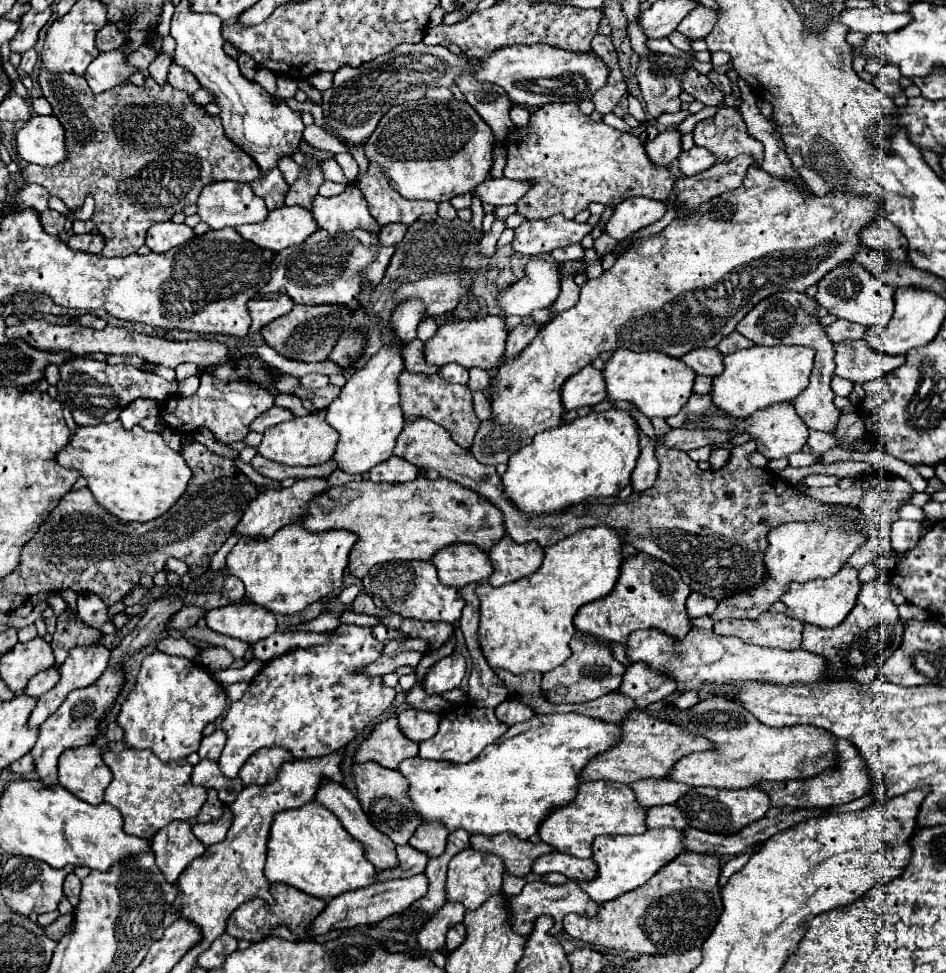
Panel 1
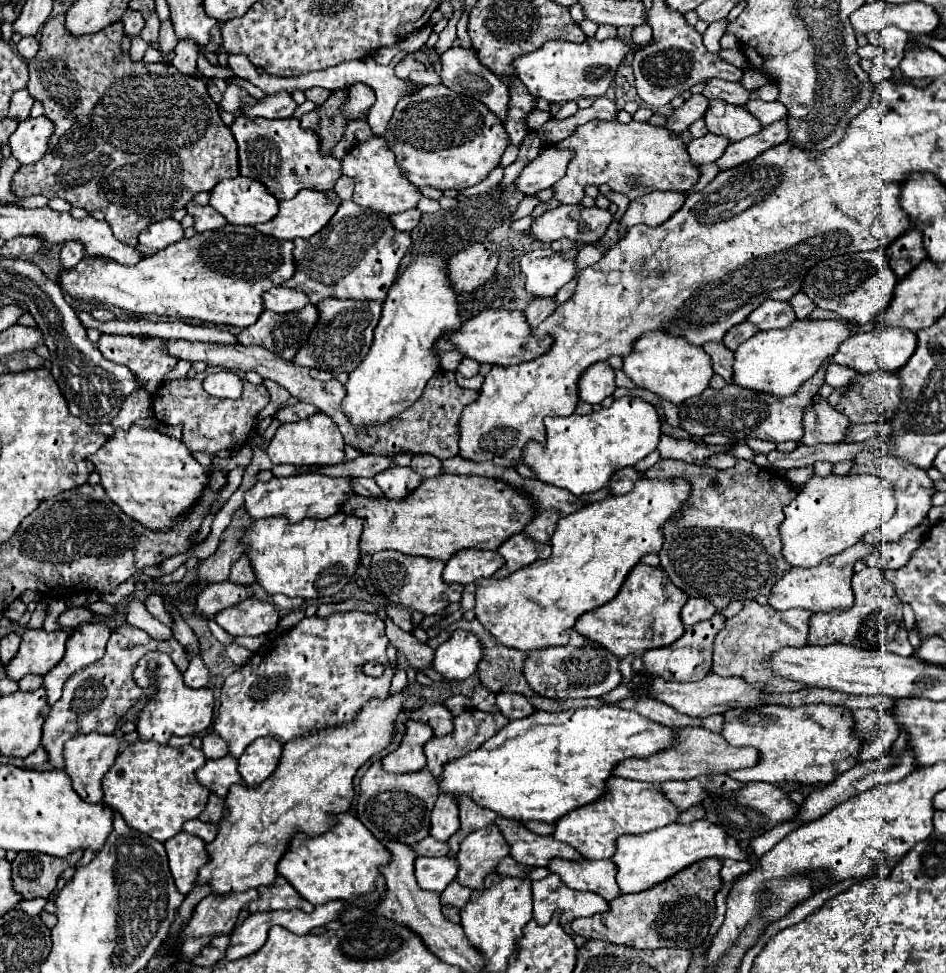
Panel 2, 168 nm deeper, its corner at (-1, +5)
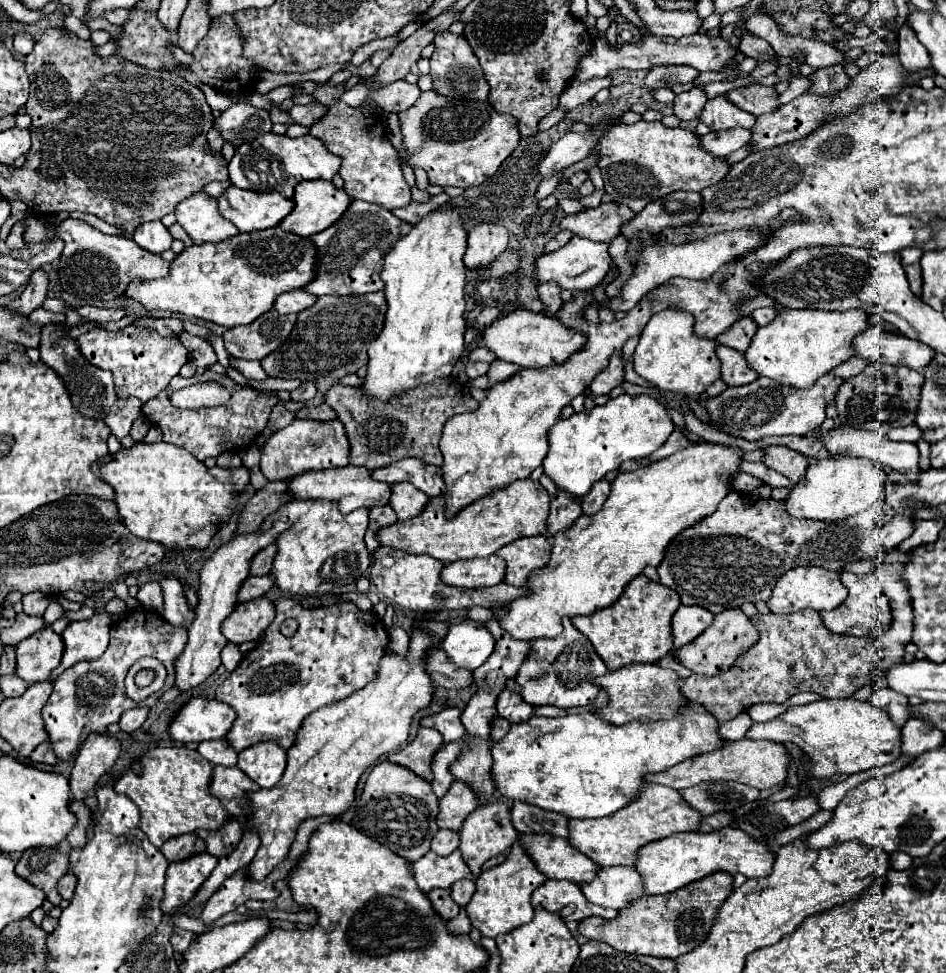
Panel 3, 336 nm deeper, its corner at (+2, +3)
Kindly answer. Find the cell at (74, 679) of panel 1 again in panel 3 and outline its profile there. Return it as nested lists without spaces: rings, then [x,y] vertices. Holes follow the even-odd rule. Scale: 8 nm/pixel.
[[[95,606],[95,614],[89,620],[71,622],[63,630],[65,640],[65,654],[61,664],[53,670],[51,680],[55,680],[63,670],[77,664],[79,660],[93,660],[99,658],[109,644],[109,628],[111,628],[113,614],[105,612],[103,606]]]

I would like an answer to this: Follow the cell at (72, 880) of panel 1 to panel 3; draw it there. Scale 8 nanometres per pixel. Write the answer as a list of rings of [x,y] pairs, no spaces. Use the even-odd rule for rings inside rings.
[[[65,874],[59,884],[57,884],[57,890],[59,894],[65,898],[65,900],[71,900],[73,898],[73,892],[75,892],[75,886],[77,886],[77,878],[73,874]]]

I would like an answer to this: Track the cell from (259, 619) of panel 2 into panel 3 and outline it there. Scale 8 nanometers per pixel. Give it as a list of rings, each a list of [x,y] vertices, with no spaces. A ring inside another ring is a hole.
[[[261,596],[249,602],[241,602],[233,614],[223,622],[223,634],[229,642],[241,644],[254,641],[265,632],[275,618],[275,606],[269,598]]]

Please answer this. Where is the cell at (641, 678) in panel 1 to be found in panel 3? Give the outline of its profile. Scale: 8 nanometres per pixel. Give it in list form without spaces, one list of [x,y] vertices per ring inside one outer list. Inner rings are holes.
[[[731,608],[731,610],[723,610],[721,614],[717,614],[713,624],[703,634],[699,634],[691,644],[677,650],[675,658],[679,664],[693,670],[695,674],[707,674],[707,676],[721,674],[727,670],[727,666],[731,666],[731,658],[755,646],[757,640],[759,640],[759,632],[755,630],[753,622],[739,608]]]

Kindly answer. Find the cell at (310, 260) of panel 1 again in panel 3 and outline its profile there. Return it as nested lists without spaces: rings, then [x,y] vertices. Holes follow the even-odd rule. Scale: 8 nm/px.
[[[355,200],[333,226],[311,236],[311,240],[319,250],[319,270],[317,278],[309,282],[305,290],[315,296],[323,294],[347,296],[347,294],[367,294],[383,290],[383,280],[381,280],[383,258],[395,246],[395,242],[409,230],[411,230],[409,222],[395,218],[389,210],[383,210],[383,206]]]

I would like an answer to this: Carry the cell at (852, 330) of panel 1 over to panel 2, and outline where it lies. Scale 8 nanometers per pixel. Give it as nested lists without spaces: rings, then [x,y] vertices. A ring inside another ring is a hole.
[[[822,366],[812,380],[802,384],[794,396],[786,396],[782,400],[764,396],[746,388],[738,386],[724,386],[722,390],[712,390],[706,388],[700,396],[694,396],[678,406],[678,416],[680,416],[680,428],[690,432],[692,436],[708,436],[708,434],[724,434],[734,440],[744,440],[744,438],[760,438],[760,440],[770,440],[770,442],[786,442],[802,440],[802,410],[812,402],[814,394],[820,390],[824,384],[824,374],[826,368]]]

